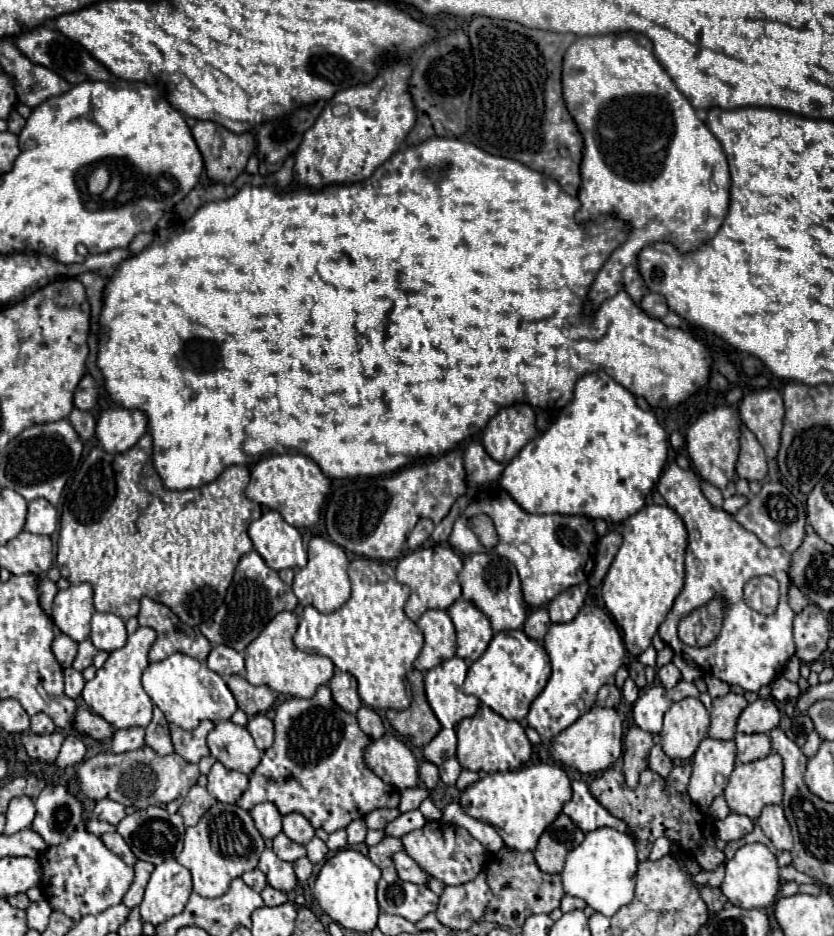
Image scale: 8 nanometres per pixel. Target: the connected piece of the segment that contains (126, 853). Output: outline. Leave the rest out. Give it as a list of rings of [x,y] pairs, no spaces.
[[[113,832],[113,834],[101,834],[101,840],[103,840],[103,844],[105,844],[113,854],[117,854],[119,858],[123,858],[125,864],[133,866],[133,864],[137,862],[137,858],[133,856],[131,848],[125,844],[125,840],[123,840],[117,832]]]

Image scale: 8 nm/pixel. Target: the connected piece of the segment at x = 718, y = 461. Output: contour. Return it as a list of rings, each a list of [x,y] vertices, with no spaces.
[[[719,406],[713,412],[703,414],[687,432],[687,452],[695,472],[701,476],[701,480],[707,480],[719,490],[725,490],[725,486],[735,478],[733,462],[737,462],[739,454],[739,424],[741,420],[735,410],[729,406]]]

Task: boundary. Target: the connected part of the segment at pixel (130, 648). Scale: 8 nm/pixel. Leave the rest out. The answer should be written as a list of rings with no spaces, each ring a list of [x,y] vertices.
[[[137,628],[137,632],[127,638],[127,644],[123,648],[113,650],[109,654],[103,668],[97,670],[97,676],[93,680],[89,680],[83,688],[81,696],[83,696],[85,704],[95,714],[99,714],[107,722],[111,722],[115,728],[147,726],[151,722],[153,704],[151,704],[149,694],[141,686],[141,674],[149,666],[147,652],[149,652],[151,644],[155,642],[155,638],[157,638],[157,632],[153,628]]]

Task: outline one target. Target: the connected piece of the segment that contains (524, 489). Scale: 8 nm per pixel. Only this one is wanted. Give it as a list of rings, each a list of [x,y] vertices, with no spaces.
[[[591,372],[575,384],[573,402],[557,414],[551,426],[533,438],[503,470],[501,486],[531,514],[583,514],[619,524],[645,506],[645,496],[657,484],[667,460],[667,434],[653,412],[637,406],[635,396],[605,372]]]

